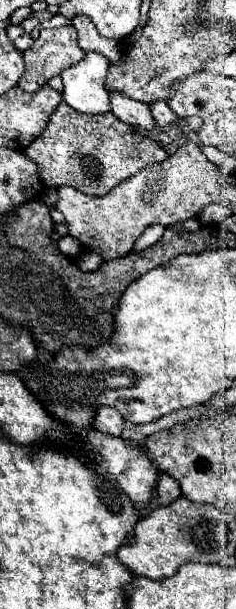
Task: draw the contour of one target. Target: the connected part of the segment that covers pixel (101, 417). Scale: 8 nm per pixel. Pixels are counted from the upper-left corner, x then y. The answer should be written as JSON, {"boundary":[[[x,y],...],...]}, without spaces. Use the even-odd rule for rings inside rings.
{"boundary":[[[103,405],[95,413],[95,427],[99,431],[103,431],[103,433],[121,435],[121,431],[123,431],[123,417],[121,417],[121,413],[117,409]]]}

